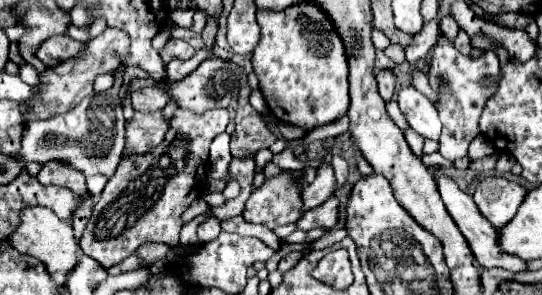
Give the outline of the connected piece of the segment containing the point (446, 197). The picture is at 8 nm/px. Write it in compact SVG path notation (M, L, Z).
M434 168L434 180L436 180L436 186L438 186L438 192L442 196L442 202L446 204L446 210L448 214L452 216L452 220L456 222L456 226L460 228L460 232L464 234L464 238L468 240L470 248L472 248L472 254L476 258L476 262L484 268L492 268L492 266L500 266L500 268L506 268L506 270L512 270L512 272L520 272L520 270L526 270L526 264L524 260L512 256L512 254L506 254L504 252L498 252L496 248L496 228L492 224L488 224L488 220L484 220L484 216L480 214L480 210L476 208L472 196L468 196L466 192L462 192L458 188L458 184L446 176L440 168Z

